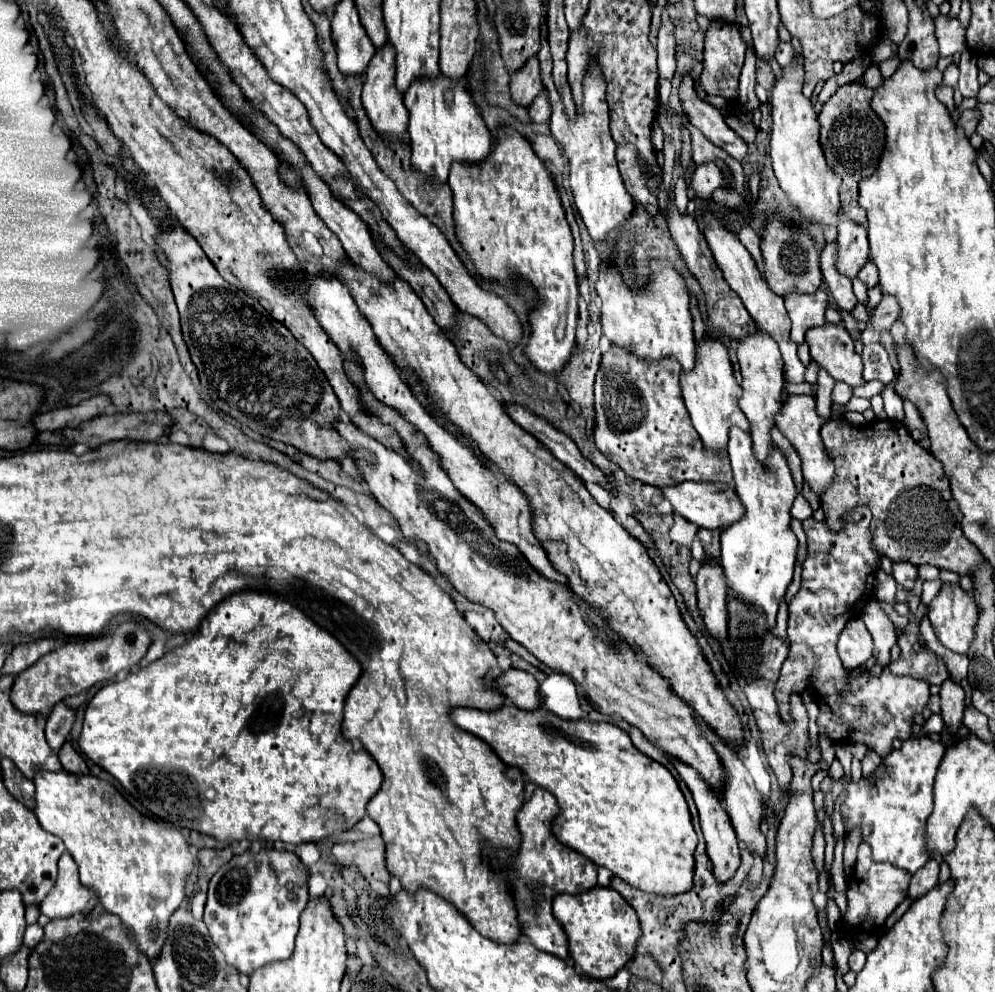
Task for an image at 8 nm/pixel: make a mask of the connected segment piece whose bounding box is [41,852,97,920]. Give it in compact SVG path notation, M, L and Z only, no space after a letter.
M65 852L59 860L59 876L53 890L41 904L41 914L49 920L71 918L75 914L89 914L97 904L97 896L83 888L77 874L77 864L71 860L71 854Z

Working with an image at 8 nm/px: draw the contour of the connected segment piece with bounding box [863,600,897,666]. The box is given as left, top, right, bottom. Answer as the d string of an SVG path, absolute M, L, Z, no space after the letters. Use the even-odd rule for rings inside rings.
M871 600L863 610L863 622L873 636L873 656L877 664L887 666L891 662L889 650L897 644L897 634L893 622L883 614L883 610L877 606L875 600Z

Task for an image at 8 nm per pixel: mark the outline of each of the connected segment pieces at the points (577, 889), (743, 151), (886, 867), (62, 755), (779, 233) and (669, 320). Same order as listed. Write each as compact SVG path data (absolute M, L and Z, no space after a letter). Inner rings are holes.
M535 790L531 800L523 804L523 808L517 814L517 830L521 834L521 846L519 852L503 852L499 850L491 860L495 870L499 872L501 866L505 866L505 874L511 874L511 892L517 906L519 916L519 928L521 934L529 938L529 942L547 954L555 954L557 958L567 958L567 936L559 922L553 918L551 902L557 894L581 894L589 888L597 886L597 866L587 860L583 854L573 852L571 848L559 844L555 836L551 834L551 820L557 816L559 806L551 792L547 790Z
M689 76L681 84L679 98L681 98L683 110L685 110L687 118L689 118L689 122L693 126L697 126L707 136L707 140L711 140L715 146L725 150L737 162L743 162L747 158L747 144L745 144L745 140L741 136L737 136L725 124L723 114L715 106L705 104L697 96L697 90L693 88L693 80Z
M863 842L857 852L857 864L847 884L847 920L853 928L865 930L865 924L873 924L875 928L883 926L887 916L907 898L911 874L907 870L899 870L887 862L875 862L871 858L871 848Z
M65 744L65 746L59 750L59 762L61 762L63 770L69 772L69 774L77 774L77 776L89 774L85 760L81 758L81 754L79 754L71 744Z
M783 216L771 218L769 226L763 232L761 240L761 250L765 258L765 274L767 274L767 284L771 290L779 296L789 294L791 290L811 294L819 288L821 284L821 268L819 268L819 252L813 246L811 236L805 230L793 230L783 224Z
M653 260L649 266L653 274L641 292L631 292L615 268L601 266L595 290L603 302L603 336L645 362L659 362L673 356L685 372L691 372L695 368L695 338L687 288L669 262Z

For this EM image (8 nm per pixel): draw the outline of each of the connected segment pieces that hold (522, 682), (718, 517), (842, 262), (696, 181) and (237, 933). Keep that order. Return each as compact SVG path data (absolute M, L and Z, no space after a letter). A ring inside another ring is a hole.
M509 668L499 678L495 678L495 688L513 704L525 710L539 708L539 684L537 680L523 672Z
M683 482L679 486L663 488L663 496L673 504L675 514L697 524L699 528L727 528L727 524L733 524L735 520L739 520L739 516L743 516L739 496L735 496L735 490L723 482Z
M845 216L841 218L841 224L837 230L839 230L839 234L837 234L837 262L835 262L835 266L837 266L839 274L853 280L857 276L857 272L869 260L867 232L863 226L851 224L851 220L847 220Z
M713 162L709 164L701 164L695 168L691 180L689 180L689 188L695 192L697 198L701 200L709 200L713 190L723 186L723 174L719 172L719 168L715 168Z
M247 850L241 856L235 856L229 864L221 866L217 874L209 882L207 890L207 904L205 904L205 924L211 934L213 944L225 954L225 962L233 966L239 974L251 976L257 968L275 962L287 960L293 954L295 936L299 930L299 914L307 906L307 868L293 852L279 852L279 850L261 850L253 854Z

